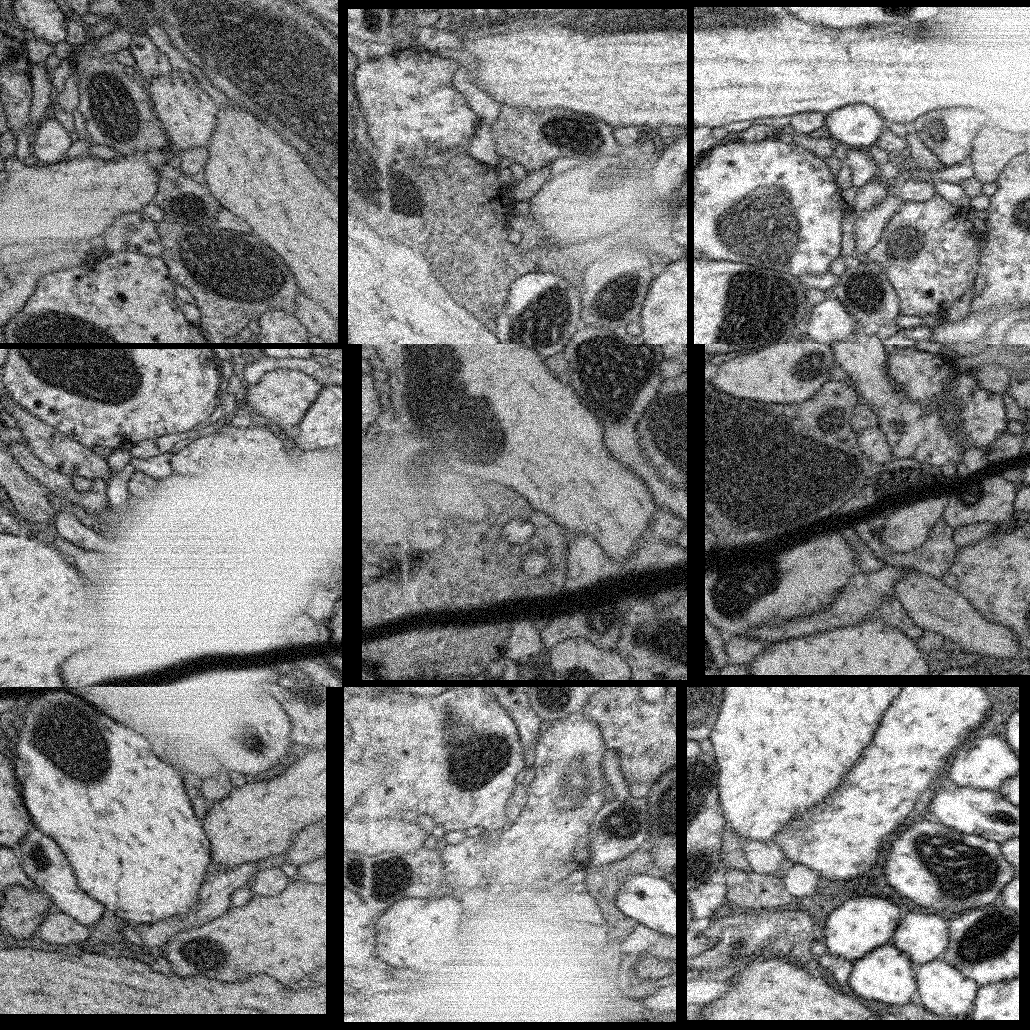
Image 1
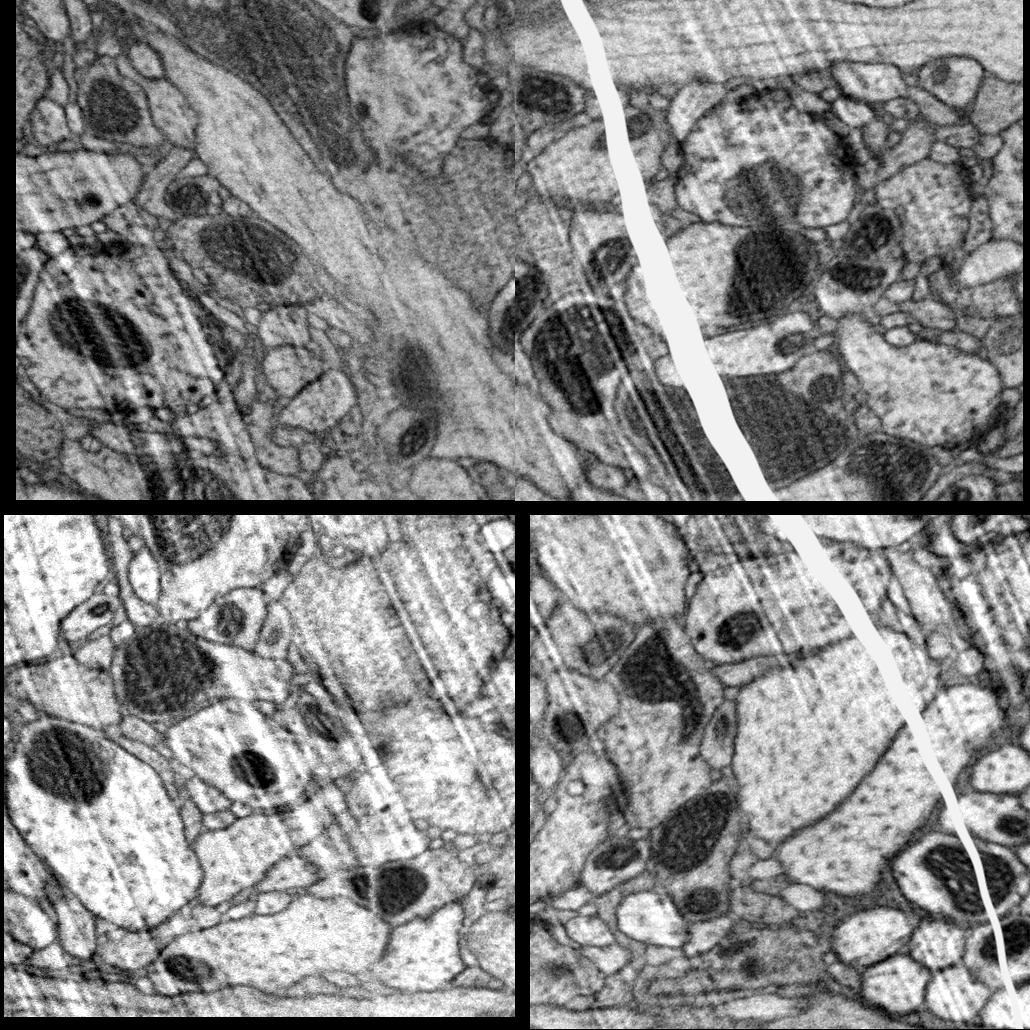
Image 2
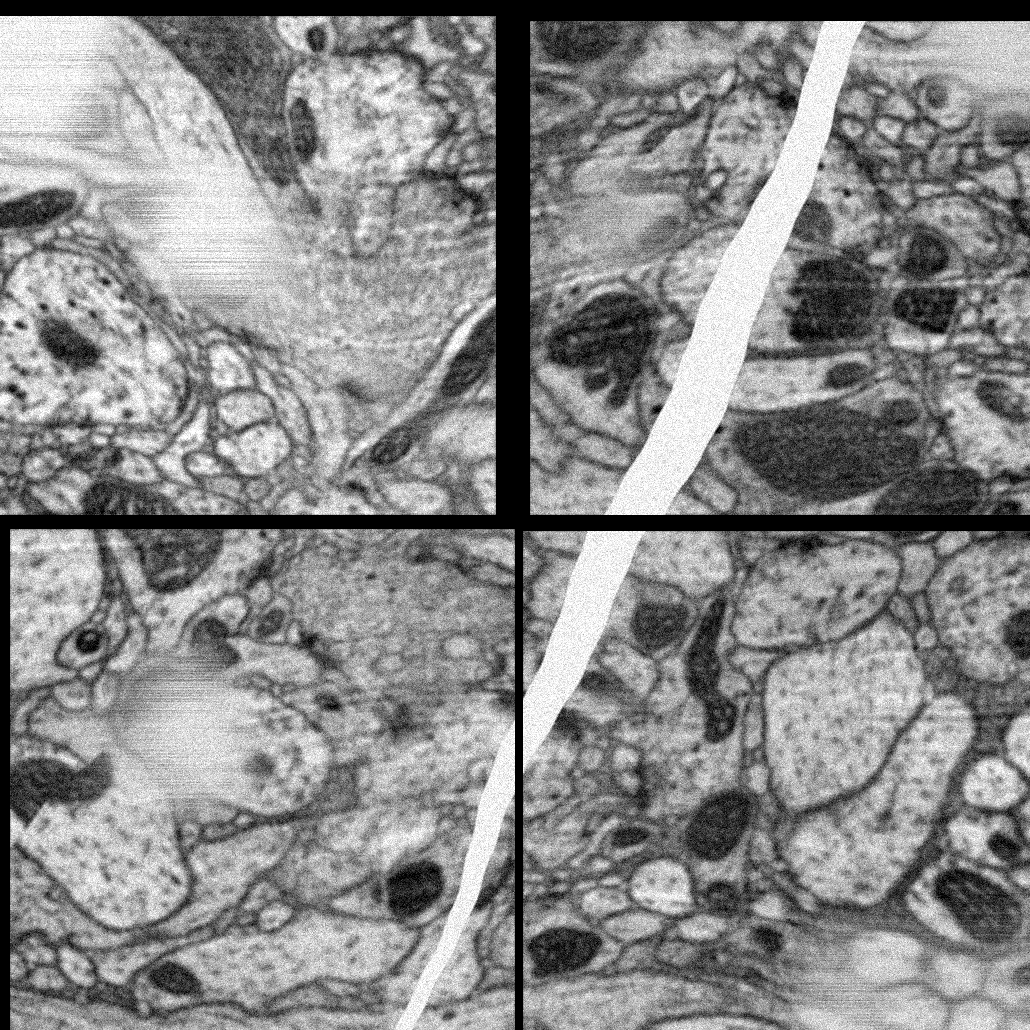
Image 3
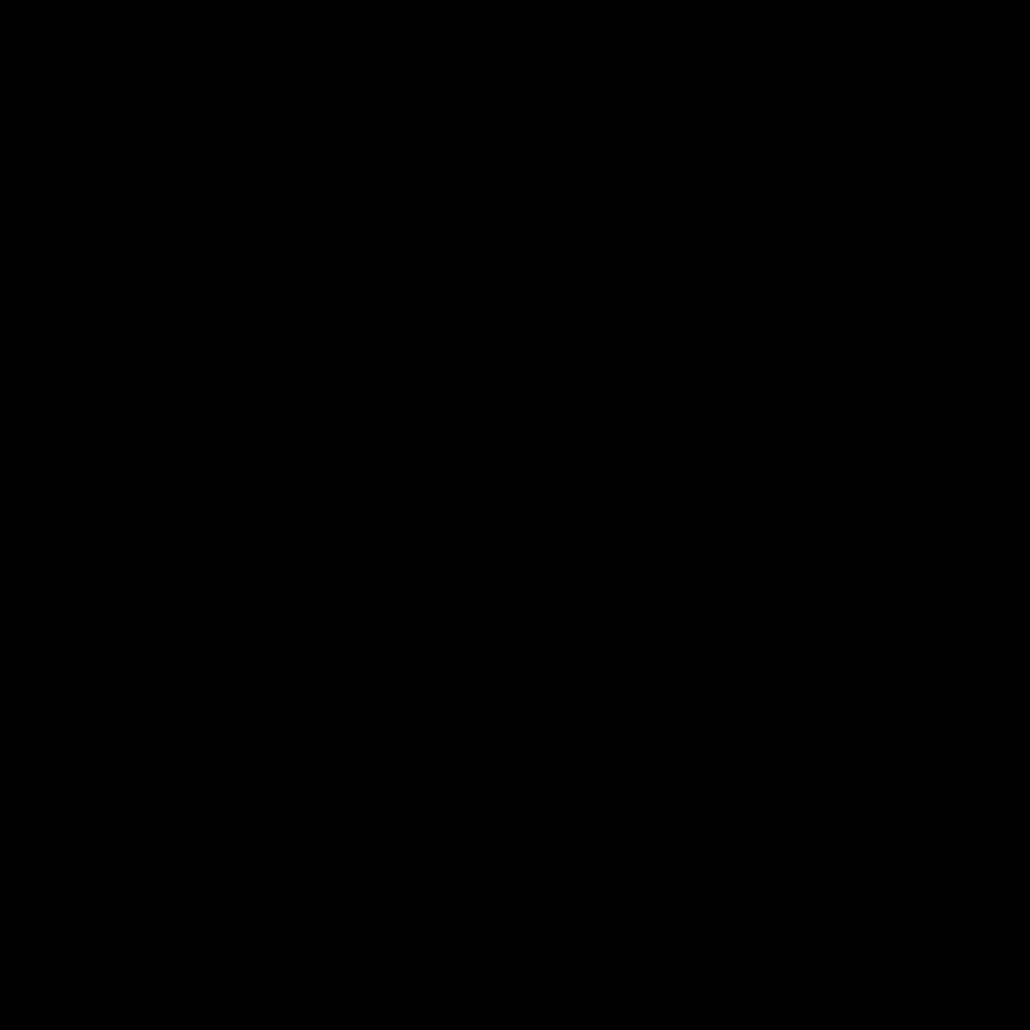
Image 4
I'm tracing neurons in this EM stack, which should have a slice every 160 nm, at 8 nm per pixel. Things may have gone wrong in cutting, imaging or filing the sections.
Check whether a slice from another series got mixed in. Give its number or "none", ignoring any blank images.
none

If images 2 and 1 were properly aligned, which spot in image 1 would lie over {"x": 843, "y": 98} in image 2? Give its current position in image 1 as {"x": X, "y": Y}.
{"x": 841, "y": 135}

